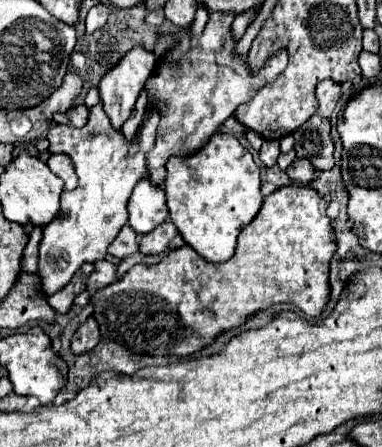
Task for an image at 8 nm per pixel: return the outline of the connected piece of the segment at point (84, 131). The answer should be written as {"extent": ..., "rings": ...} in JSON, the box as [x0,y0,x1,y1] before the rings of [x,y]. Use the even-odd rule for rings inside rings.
{"extent":[39,101,159,295],"rings":[[[101,101],[89,109],[89,119],[87,125],[81,129],[75,129],[71,125],[53,125],[47,133],[49,139],[49,151],[51,153],[65,153],[73,159],[79,183],[73,191],[63,193],[61,195],[61,215],[55,217],[55,221],[51,221],[51,225],[45,225],[43,229],[43,241],[39,247],[39,277],[41,277],[41,289],[45,295],[59,291],[63,285],[67,285],[67,281],[73,277],[73,273],[85,263],[85,261],[99,261],[105,257],[109,243],[117,237],[119,229],[127,223],[127,201],[131,197],[131,191],[135,187],[135,183],[147,175],[147,165],[145,165],[145,153],[149,149],[153,149],[155,145],[155,135],[157,135],[157,125],[159,125],[159,113],[151,111],[151,115],[139,125],[135,137],[131,141],[127,141],[127,137],[115,129],[111,125],[111,121],[107,119],[107,113],[103,111]],[[137,143],[139,151],[129,157],[129,149],[131,145]]]}

